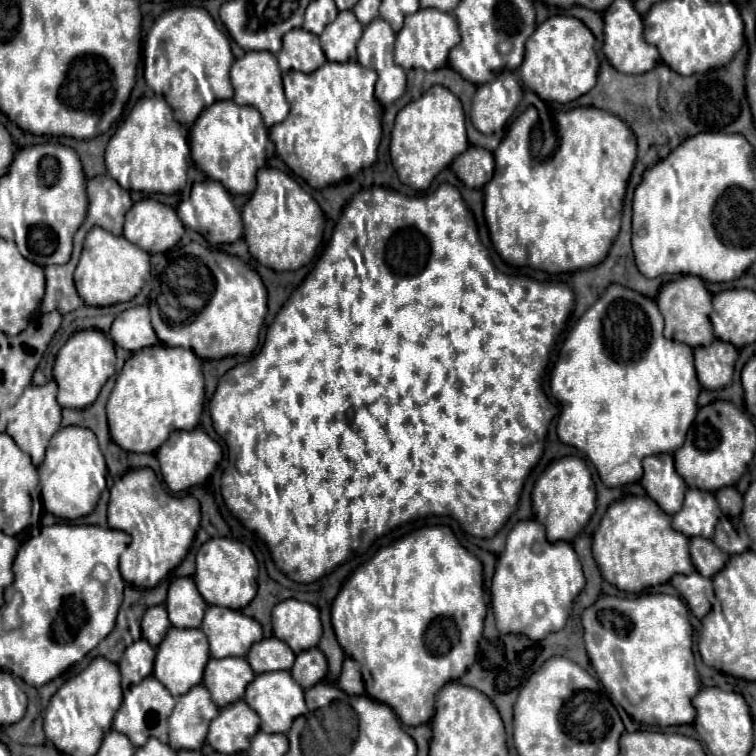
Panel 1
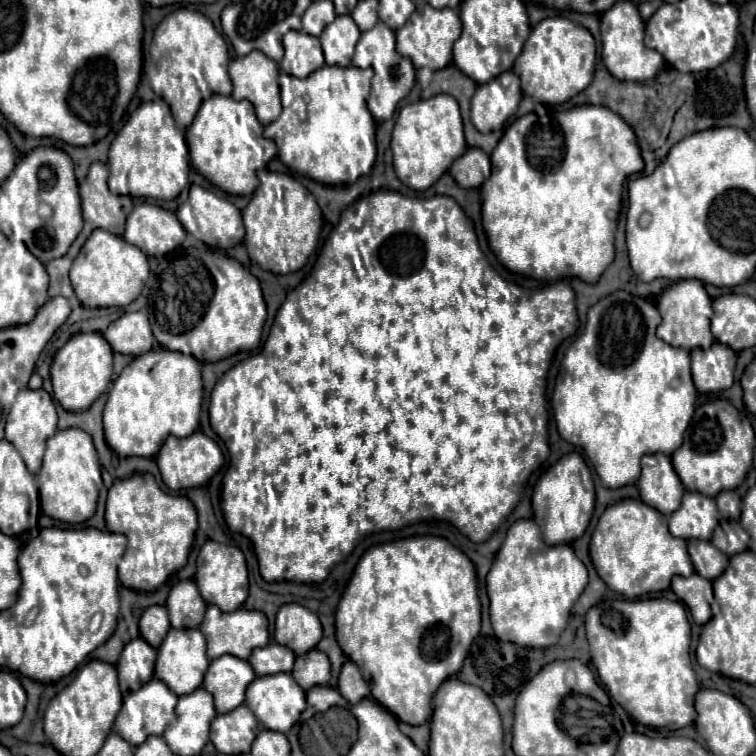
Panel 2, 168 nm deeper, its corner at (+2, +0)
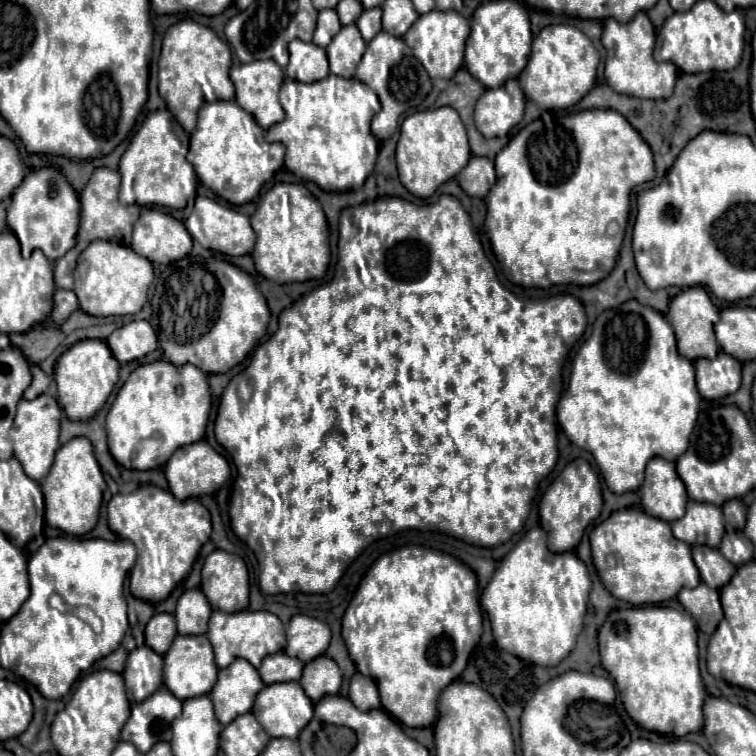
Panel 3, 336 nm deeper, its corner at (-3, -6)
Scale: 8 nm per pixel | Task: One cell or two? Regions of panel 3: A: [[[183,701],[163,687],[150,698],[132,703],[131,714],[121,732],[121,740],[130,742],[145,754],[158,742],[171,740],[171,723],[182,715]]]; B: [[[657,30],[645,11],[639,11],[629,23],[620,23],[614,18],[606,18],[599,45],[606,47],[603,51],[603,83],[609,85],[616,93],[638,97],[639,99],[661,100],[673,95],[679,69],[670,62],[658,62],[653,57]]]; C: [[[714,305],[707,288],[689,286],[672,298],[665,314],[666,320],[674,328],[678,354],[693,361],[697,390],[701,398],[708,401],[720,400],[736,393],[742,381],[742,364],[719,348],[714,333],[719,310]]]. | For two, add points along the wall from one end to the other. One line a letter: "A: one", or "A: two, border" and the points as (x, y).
A: one
B: one
C: two, border (719, 349), (713, 358), (701, 357), (693, 361)

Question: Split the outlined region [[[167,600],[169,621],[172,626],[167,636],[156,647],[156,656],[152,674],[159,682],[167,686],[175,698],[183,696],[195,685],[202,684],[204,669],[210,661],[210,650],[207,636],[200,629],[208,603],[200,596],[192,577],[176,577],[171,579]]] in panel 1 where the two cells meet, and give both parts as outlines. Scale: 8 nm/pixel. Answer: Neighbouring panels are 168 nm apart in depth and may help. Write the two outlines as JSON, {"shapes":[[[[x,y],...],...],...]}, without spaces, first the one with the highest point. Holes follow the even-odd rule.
{"shapes":[[[[192,577],[171,579],[168,590],[164,605],[172,627],[200,628],[208,603],[200,596]]],[[[171,626],[167,636],[156,647],[152,674],[159,682],[167,686],[175,698],[178,698],[189,692],[191,688],[195,688],[195,685],[202,684],[208,661],[210,661],[209,643],[202,629],[179,629]]]]}

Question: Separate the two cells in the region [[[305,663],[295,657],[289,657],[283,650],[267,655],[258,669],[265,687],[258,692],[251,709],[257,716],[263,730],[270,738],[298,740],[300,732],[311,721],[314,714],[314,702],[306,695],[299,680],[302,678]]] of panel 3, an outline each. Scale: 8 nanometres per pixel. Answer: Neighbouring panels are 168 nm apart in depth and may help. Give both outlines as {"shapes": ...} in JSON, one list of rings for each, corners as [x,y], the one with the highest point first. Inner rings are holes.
{"shapes":[[[[283,650],[267,655],[258,669],[265,685],[299,680],[302,678],[305,663],[295,657],[289,657]]],[[[290,681],[265,685],[254,700],[251,709],[257,716],[263,730],[270,738],[298,740],[300,732],[311,721],[314,714],[314,702],[306,695],[300,682]]]]}

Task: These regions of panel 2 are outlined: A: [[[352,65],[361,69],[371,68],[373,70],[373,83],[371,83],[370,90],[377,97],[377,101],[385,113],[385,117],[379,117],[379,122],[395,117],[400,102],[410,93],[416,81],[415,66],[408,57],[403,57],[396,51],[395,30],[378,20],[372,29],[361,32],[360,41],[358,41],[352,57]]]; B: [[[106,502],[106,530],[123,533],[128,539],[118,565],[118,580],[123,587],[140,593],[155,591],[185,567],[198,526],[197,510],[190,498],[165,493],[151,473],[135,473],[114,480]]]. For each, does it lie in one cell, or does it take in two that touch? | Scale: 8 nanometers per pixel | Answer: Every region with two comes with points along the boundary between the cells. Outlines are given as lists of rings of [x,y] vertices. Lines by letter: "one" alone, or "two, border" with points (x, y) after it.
A: one
B: one

